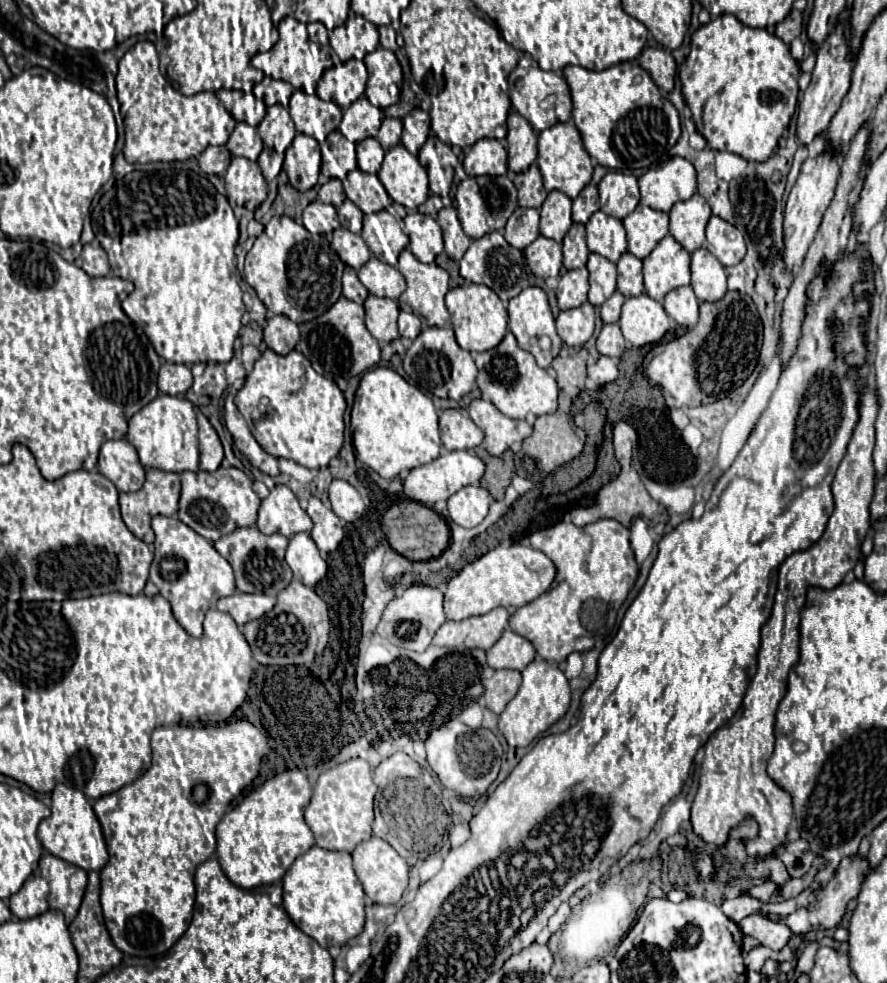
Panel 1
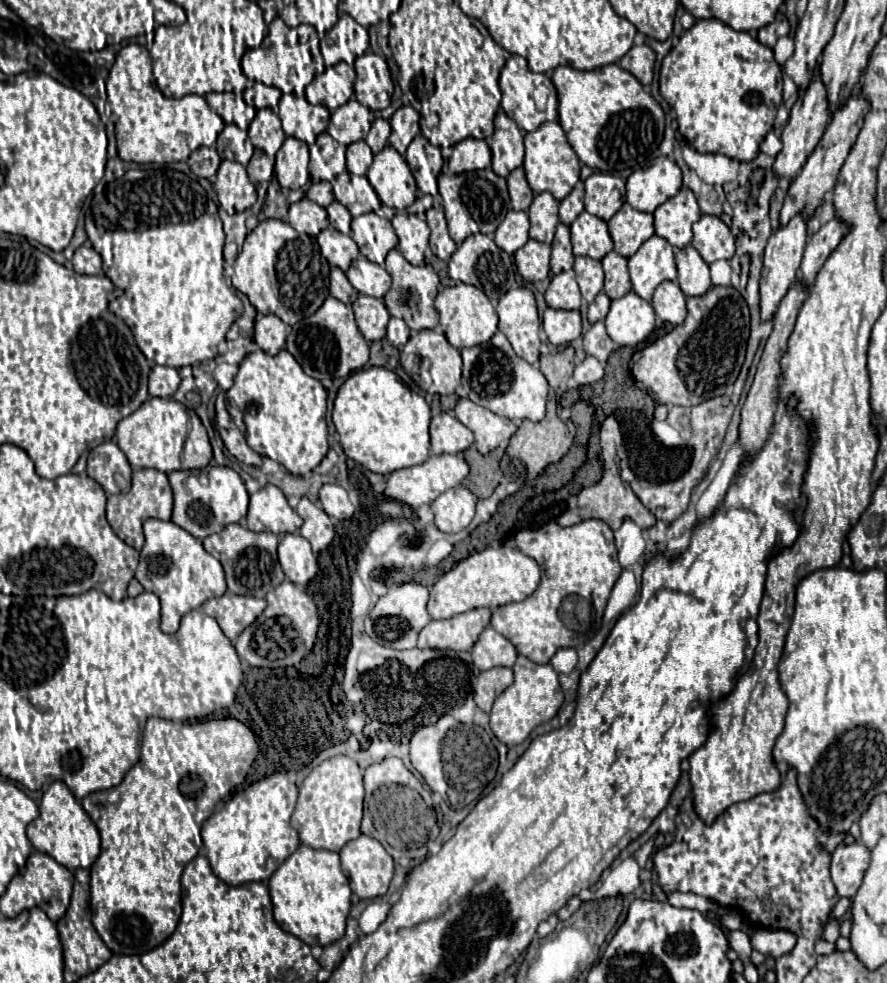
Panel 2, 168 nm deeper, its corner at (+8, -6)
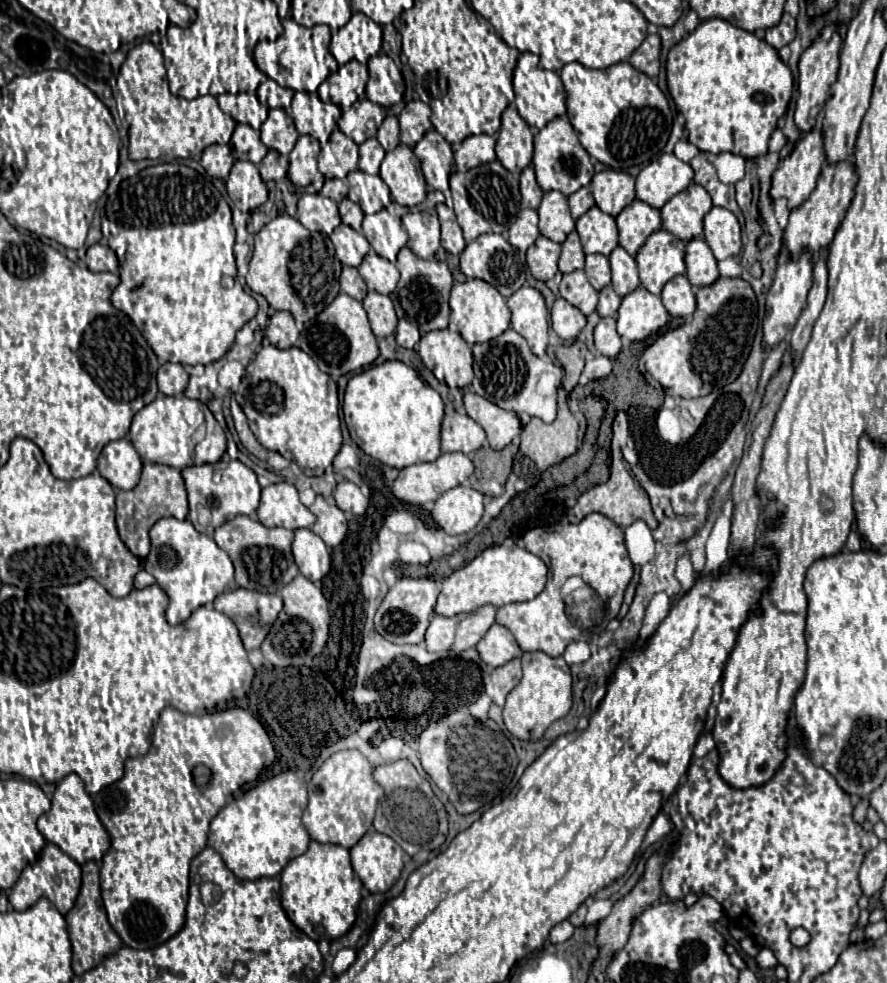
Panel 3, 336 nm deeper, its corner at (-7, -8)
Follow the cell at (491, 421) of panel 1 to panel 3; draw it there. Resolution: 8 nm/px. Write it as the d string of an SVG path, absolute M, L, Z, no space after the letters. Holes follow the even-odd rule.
M474 392L464 394L464 406L468 416L484 428L490 448L494 450L502 450L504 446L508 446L516 436L520 436L523 426L536 417L502 410Z

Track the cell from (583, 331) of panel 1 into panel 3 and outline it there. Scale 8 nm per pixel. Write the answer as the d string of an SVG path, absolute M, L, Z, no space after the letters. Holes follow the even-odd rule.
M556 298L550 316L552 328L562 340L574 340L586 326L586 316L564 298Z

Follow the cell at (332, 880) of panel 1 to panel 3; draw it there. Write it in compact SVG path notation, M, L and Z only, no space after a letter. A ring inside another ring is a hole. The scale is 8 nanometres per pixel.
M310 842L310 848L294 858L280 874L280 884L282 884L282 908L290 922L300 928L304 934L308 934L312 940L320 940L322 936L316 934L316 926L322 926L326 930L324 936L330 940L336 940L344 936L354 920L356 920L356 910L360 904L360 890L362 882L354 874L352 864L350 864L350 852L342 846L334 844L320 844L320 842Z

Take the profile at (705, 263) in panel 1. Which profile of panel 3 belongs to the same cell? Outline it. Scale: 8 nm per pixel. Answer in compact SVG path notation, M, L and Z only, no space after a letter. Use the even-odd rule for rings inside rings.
M694 238L686 244L686 276L694 288L712 286L718 278L718 264L710 246L702 238Z

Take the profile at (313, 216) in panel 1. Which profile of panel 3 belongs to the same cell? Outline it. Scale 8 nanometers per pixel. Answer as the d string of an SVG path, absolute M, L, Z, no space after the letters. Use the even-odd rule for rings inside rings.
M304 194L298 202L296 218L304 228L320 234L332 234L340 226L338 204L320 194Z

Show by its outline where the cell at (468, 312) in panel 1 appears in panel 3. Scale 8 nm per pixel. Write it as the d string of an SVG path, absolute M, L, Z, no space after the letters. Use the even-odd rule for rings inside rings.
M468 280L456 284L450 294L450 310L450 322L456 324L458 332L470 346L490 342L510 328L510 310L506 306L506 298L494 286L488 286L488 282Z

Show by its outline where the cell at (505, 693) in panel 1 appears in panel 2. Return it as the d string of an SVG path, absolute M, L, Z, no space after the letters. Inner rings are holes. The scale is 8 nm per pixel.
M491 668L481 672L473 680L473 694L475 702L483 712L491 712L491 706L495 698L513 682L513 670L511 668Z

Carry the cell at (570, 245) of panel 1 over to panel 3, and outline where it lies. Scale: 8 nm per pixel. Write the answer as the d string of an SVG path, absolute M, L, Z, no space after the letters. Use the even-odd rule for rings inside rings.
M570 232L566 242L562 244L562 256L558 262L560 272L574 272L574 270L584 270L584 252L580 246L580 236L578 232Z

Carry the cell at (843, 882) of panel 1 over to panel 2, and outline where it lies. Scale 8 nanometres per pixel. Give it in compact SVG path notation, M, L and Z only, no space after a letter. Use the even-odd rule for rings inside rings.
M861 842L839 844L831 860L831 878L839 896L853 898L863 882L871 852Z

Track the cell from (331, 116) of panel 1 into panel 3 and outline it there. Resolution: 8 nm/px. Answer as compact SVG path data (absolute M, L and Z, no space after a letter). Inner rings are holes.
M296 92L286 113L294 120L300 134L318 138L322 146L328 142L342 115L338 106L324 103L318 94L307 92Z

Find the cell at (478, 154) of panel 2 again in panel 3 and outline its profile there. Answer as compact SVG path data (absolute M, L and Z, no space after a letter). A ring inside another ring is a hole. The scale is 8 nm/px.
M478 134L478 136L470 136L462 142L460 150L454 152L454 162L458 172L464 172L466 168L476 168L480 164L488 164L496 160L496 138L488 136L488 134Z

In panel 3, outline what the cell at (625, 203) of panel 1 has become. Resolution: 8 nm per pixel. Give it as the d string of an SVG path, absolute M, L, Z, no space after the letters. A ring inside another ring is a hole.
M602 170L598 174L594 174L592 182L592 194L596 200L596 206L610 214L610 216L618 216L628 204L632 204L636 200L636 190L634 190L634 178L630 178L624 172L616 172L616 170Z

